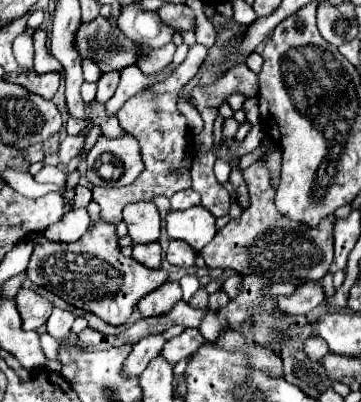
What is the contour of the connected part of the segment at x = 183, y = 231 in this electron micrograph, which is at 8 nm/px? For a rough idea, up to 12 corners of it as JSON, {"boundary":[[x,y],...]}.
{"boundary":[[203,206],[171,210],[169,238],[193,250],[207,246],[217,232],[215,216]]}

